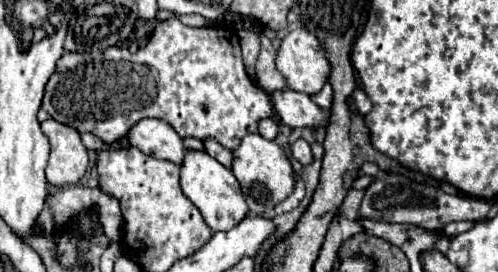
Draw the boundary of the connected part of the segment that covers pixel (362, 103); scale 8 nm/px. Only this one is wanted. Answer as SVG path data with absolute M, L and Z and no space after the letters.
M356 90L354 94L352 94L352 98L354 98L354 102L356 102L356 108L358 108L358 112L360 114L368 114L370 112L370 108L372 108L372 102L370 102L370 98L362 92L362 90Z

